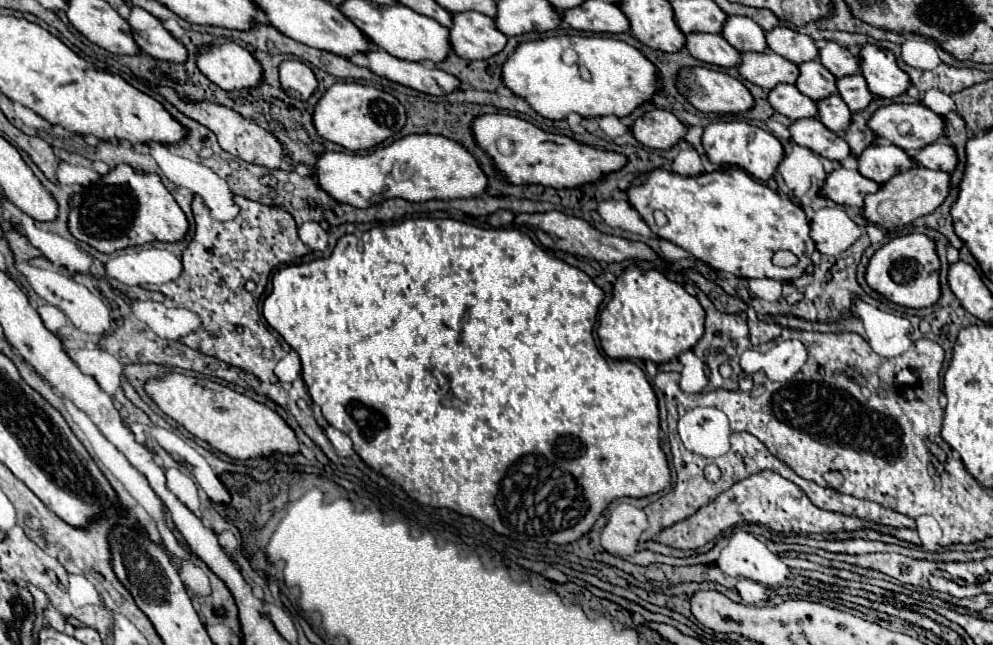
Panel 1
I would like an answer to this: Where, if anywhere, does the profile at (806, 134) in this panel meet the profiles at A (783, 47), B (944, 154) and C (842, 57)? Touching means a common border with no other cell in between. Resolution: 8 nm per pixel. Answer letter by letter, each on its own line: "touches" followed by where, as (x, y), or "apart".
A: apart
B: apart
C: apart

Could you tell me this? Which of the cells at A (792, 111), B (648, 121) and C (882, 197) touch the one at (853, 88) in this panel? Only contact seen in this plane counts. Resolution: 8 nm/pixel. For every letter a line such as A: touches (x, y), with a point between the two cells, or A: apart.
A: apart
B: apart
C: apart

